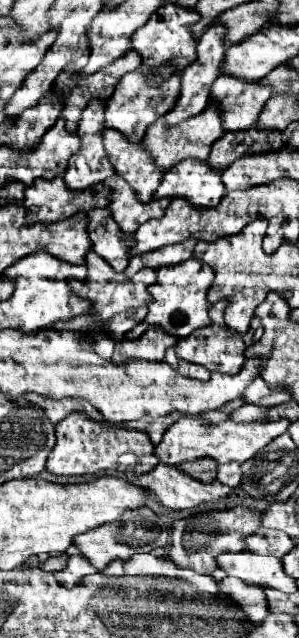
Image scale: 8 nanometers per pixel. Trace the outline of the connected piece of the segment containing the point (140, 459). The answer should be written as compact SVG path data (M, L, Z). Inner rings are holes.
M71 413L67 415L57 427L57 443L51 449L47 457L47 471L55 475L85 475L85 473L97 473L97 471L117 471L119 469L119 457L123 453L135 453L135 473L147 473L157 463L159 457L155 457L155 445L147 437L145 431L129 429L123 425L109 425L105 421L95 421L87 417L85 413Z

